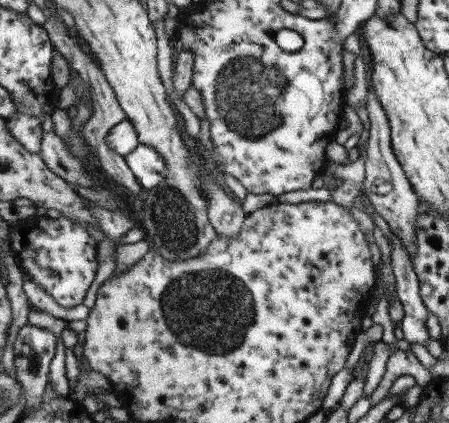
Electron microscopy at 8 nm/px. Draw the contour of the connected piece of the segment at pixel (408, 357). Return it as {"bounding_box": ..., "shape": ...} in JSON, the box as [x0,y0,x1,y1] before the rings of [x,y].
{"bounding_box":[371,349,433,407],"shape":[[[395,349],[387,361],[386,371],[371,396],[372,407],[379,404],[387,395],[393,382],[401,375],[413,375],[417,385],[426,387],[433,379],[431,372],[423,367],[419,359],[409,350]]]}

